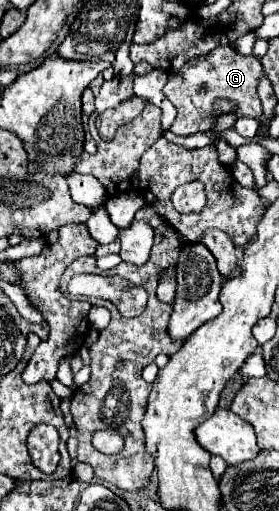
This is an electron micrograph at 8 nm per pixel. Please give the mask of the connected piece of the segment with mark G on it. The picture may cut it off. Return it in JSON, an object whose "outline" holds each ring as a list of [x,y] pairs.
{"outline":[[[215,48],[203,58],[187,60],[185,66],[177,72],[169,74],[169,80],[163,88],[165,96],[175,104],[177,118],[171,126],[171,132],[177,136],[189,136],[195,132],[211,132],[219,114],[215,114],[213,104],[219,98],[231,100],[235,108],[231,110],[237,118],[261,118],[263,108],[257,94],[259,78],[263,76],[263,66],[255,56],[241,56],[233,48]]]}

